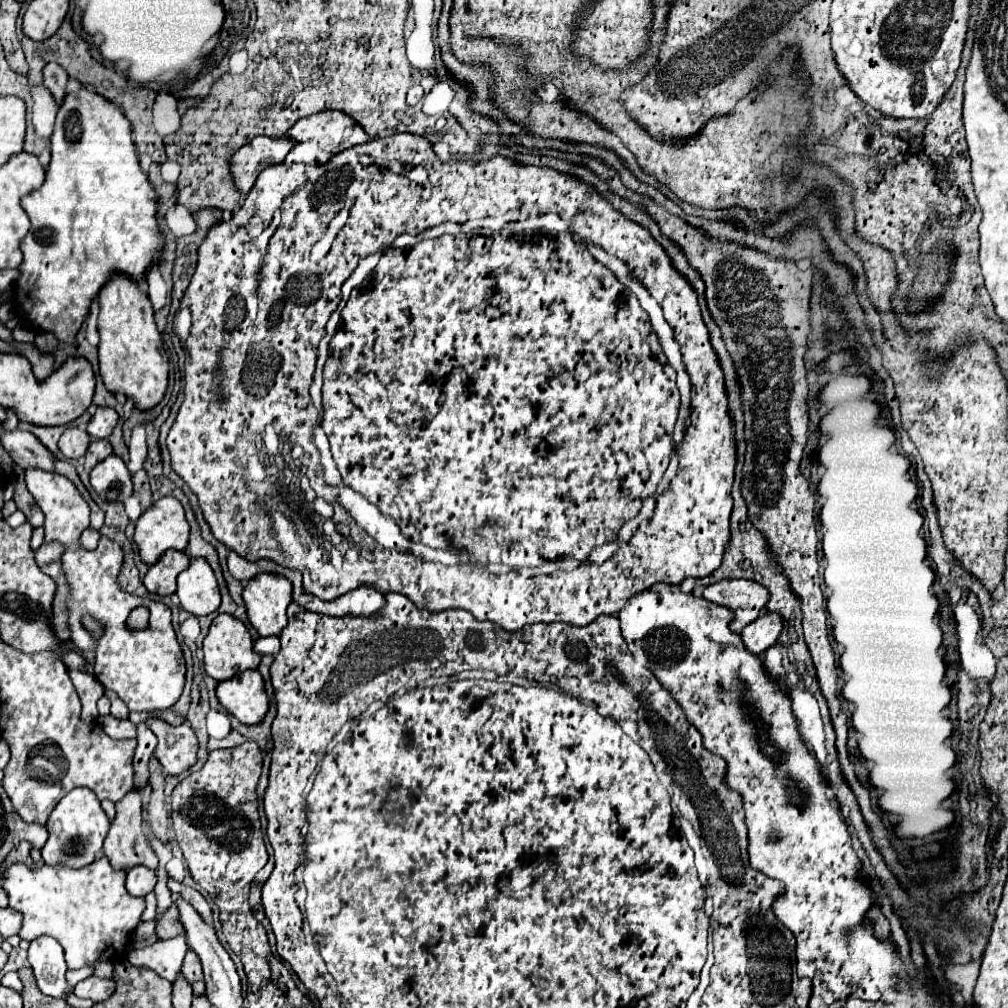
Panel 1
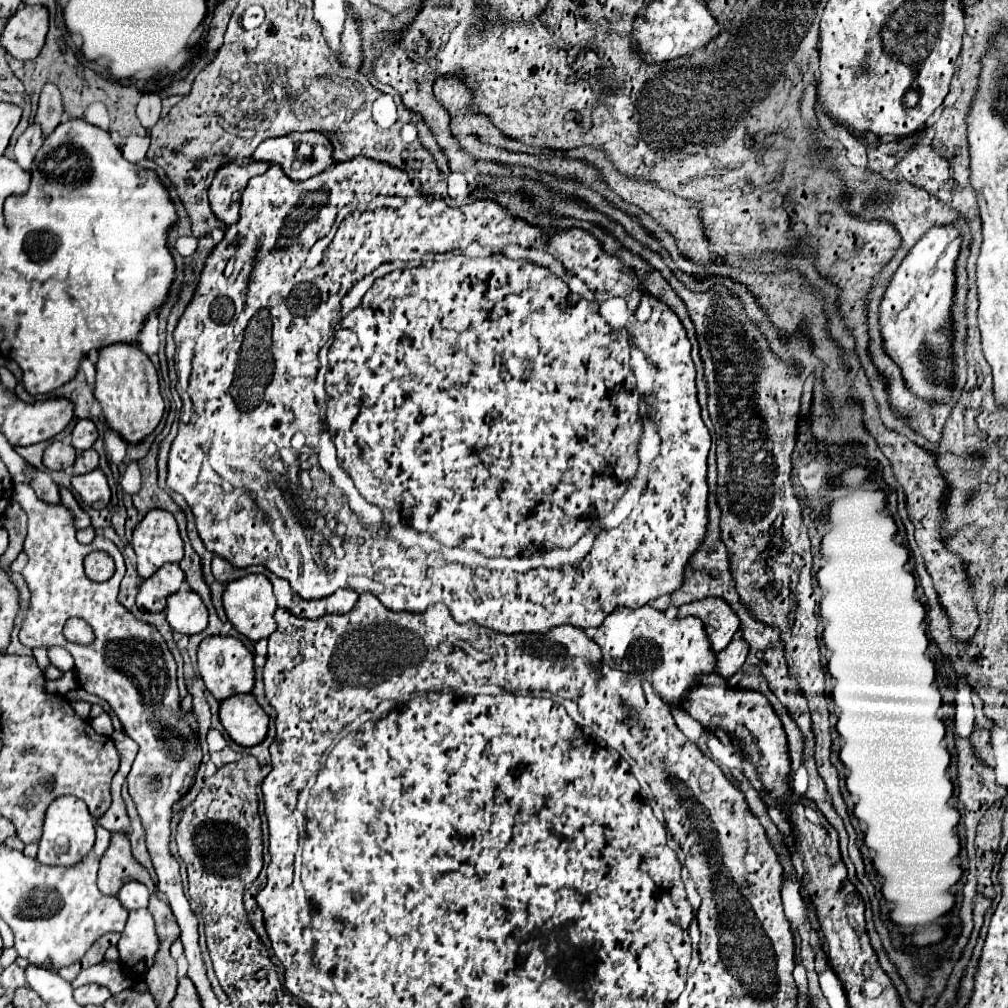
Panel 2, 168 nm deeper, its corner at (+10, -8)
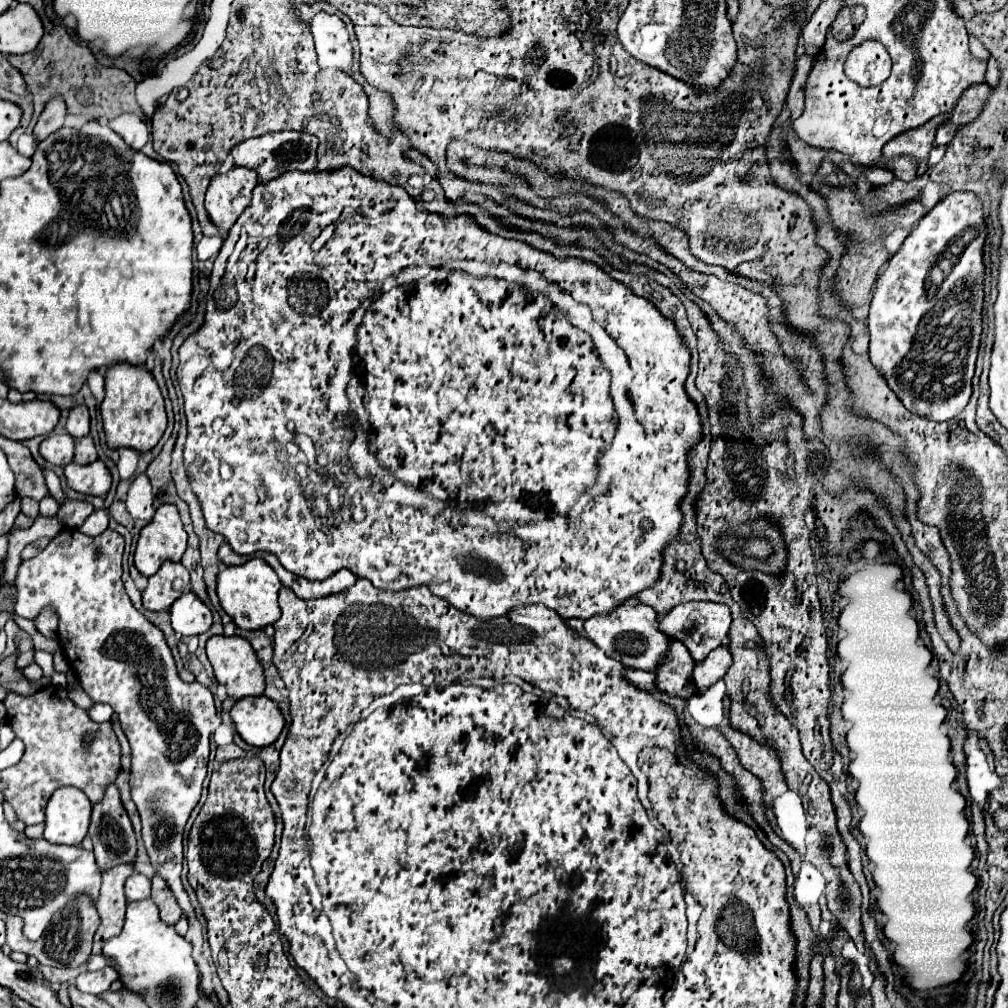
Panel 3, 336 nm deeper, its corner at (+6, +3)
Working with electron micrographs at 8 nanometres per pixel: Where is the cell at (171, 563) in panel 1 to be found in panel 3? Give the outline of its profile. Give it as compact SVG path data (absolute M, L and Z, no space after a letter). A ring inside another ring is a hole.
M165 562L157 574L149 578L149 586L143 592L143 606L153 612L163 612L169 610L171 604L189 588L189 572L181 562Z

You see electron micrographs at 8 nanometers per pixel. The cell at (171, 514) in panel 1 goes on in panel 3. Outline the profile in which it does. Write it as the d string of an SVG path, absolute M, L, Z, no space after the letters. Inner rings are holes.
M173 504L157 508L151 524L141 530L135 548L135 568L143 576L153 576L165 560L179 562L187 548L187 532L183 530L179 512Z

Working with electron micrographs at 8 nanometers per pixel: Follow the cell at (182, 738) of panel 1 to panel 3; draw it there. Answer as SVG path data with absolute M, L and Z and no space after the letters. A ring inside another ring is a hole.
M73 530L73 534L61 532L41 554L21 564L15 582L17 601L14 611L18 616L34 620L46 606L53 606L57 610L57 638L71 670L75 676L79 676L79 684L93 702L105 702L115 710L131 744L131 798L141 816L143 842L149 860L157 874L169 884L185 916L195 920L193 906L179 878L183 860L181 842L185 824L191 816L191 810L199 802L201 784L207 774L209 736L215 726L215 702L209 688L199 682L187 684L177 676L177 666L163 632L135 610L123 588L121 556L123 536L113 530L105 530L95 538L85 536L79 530Z

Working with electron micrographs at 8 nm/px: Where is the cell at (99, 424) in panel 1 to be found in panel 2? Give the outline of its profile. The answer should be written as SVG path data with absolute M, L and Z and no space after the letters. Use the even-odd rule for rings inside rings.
M81 419L81 421L77 421L77 425L73 429L73 447L77 451L91 449L93 443L97 441L97 437L99 437L99 431L97 431L95 423L91 419Z

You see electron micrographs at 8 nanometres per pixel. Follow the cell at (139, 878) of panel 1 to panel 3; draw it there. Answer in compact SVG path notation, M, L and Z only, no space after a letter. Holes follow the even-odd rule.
M133 874L127 882L125 882L125 896L129 902L135 902L135 900L145 900L149 898L151 894L151 880L141 876L141 874Z

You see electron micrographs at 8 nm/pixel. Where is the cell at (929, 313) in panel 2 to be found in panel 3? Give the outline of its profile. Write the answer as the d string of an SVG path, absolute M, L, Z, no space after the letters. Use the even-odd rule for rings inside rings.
M951 192L917 222L875 282L867 318L867 328L871 334L871 364L879 368L879 374L887 380L887 386L895 392L895 396L899 396L907 410L933 422L947 422L959 416L973 392L971 382L983 332L981 312L985 296L985 238L987 226L981 198L975 192Z

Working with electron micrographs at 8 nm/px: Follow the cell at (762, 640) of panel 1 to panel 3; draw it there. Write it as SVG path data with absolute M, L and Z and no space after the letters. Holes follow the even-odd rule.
M719 646L703 662L699 662L695 666L691 680L693 680L695 688L705 690L711 684L715 684L719 678L723 678L723 674L727 672L729 666L731 666L731 652L727 646Z

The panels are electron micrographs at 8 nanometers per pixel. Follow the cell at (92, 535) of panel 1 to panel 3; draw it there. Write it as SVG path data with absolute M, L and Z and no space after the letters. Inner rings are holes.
M95 510L83 524L81 524L81 532L85 534L85 536L99 536L99 534L103 534L105 530L107 530L107 526L109 526L109 514L105 512L105 510Z

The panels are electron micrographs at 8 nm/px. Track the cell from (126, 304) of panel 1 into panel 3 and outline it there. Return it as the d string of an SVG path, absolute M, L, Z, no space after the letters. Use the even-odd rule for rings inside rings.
M131 364L111 366L105 374L105 400L101 404L101 418L109 448L113 450L131 448L137 452L153 450L167 428L163 396L153 374L149 374L143 366Z

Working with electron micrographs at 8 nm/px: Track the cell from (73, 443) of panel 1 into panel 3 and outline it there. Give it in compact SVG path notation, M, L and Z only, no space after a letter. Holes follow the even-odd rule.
M53 434L41 442L39 452L47 462L55 466L65 466L73 460L75 440L69 434Z

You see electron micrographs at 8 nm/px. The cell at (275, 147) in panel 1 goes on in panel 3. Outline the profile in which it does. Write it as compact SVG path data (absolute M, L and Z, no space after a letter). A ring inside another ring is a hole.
M235 168L227 174L217 174L205 194L205 208L213 224L221 230L229 230L247 204L251 204L251 190L255 186L255 172L247 168Z

